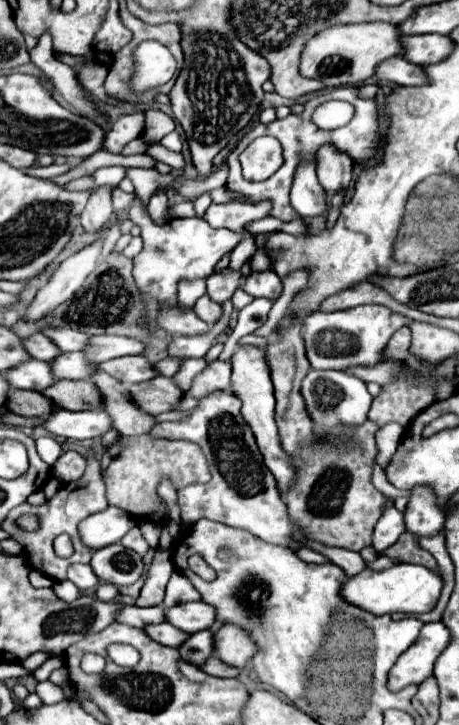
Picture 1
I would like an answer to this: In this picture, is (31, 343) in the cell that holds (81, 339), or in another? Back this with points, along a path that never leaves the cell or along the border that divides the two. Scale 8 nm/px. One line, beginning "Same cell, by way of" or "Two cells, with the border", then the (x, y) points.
Two cells, with the border (43, 332), (46, 336), (50, 337), (50, 340), (52, 340), (52, 342), (57, 343), (58, 348), (61, 350), (61, 353)

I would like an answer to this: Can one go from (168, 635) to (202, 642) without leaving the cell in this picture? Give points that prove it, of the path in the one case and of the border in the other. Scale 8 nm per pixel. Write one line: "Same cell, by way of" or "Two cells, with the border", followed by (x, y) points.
Two cells, with the border (178, 649), (180, 646), (185, 645), (186, 640), (188, 640), (188, 638), (190, 638), (191, 635)

